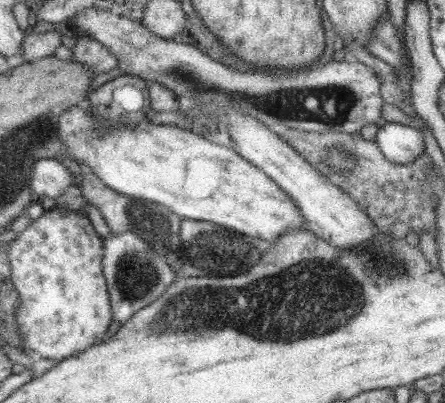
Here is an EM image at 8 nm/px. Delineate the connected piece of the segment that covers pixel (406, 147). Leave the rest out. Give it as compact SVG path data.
M386 122L379 126L374 139L388 162L406 164L424 153L424 142L418 130Z

